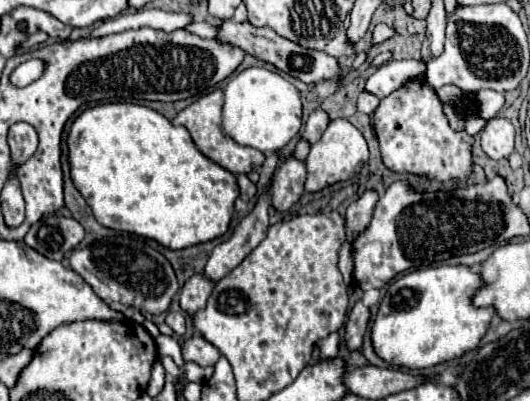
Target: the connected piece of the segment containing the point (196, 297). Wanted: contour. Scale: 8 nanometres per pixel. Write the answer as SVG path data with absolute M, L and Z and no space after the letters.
M196 273L194 277L190 277L182 291L180 291L180 307L190 315L194 317L196 311L204 309L206 307L206 301L214 289L214 281L208 279L204 273Z

